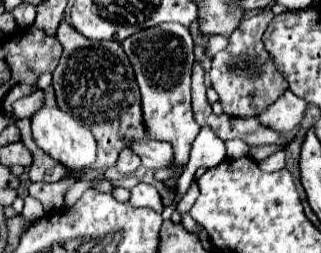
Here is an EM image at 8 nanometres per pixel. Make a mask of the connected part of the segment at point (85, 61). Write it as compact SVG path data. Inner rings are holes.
M61 22L57 30L57 40L63 46L59 66L53 72L53 90L57 96L57 106L79 118L79 122L91 130L97 142L97 160L81 170L71 170L67 178L53 184L35 182L29 186L29 196L37 198L47 214L55 214L63 208L65 194L69 186L79 182L79 176L89 170L109 170L117 162L117 154L127 146L127 140L147 140L147 130L143 130L143 110L139 108L139 86L133 74L133 66L123 52L119 42L93 42L79 36L71 24Z

